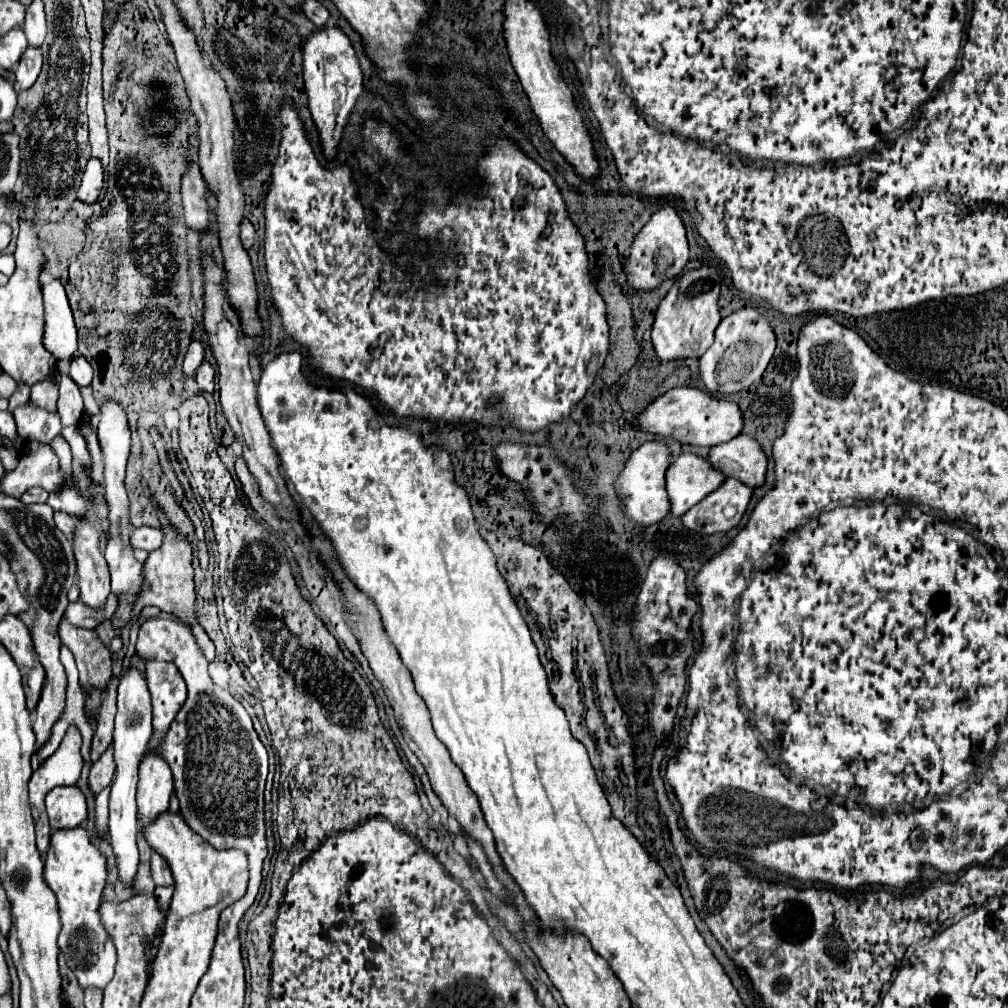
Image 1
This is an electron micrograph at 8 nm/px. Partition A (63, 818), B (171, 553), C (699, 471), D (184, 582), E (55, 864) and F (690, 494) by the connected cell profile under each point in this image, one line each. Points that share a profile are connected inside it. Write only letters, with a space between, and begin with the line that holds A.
A
B D
C F
E

